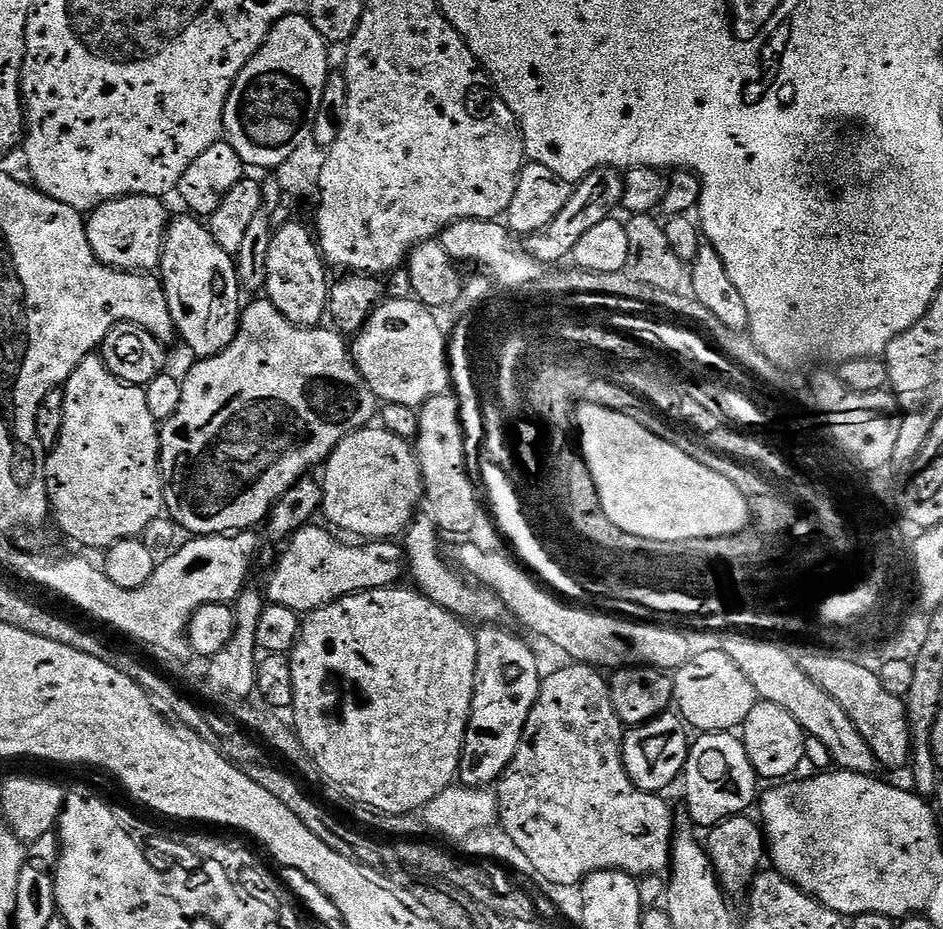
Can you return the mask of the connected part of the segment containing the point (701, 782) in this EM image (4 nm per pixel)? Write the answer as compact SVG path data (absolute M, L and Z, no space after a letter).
M706 732L691 741L683 784L687 819L697 829L711 830L732 816L743 816L749 811L748 807L758 800L756 771L746 754L743 739L732 732Z

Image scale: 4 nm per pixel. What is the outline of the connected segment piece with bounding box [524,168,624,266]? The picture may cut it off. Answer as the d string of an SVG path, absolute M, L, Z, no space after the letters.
M602 168L598 171L590 173L584 180L580 181L569 195L566 206L563 207L562 213L558 218L550 224L542 233L537 233L534 236L527 237L525 241L525 250L538 261L542 266L548 266L548 264L554 264L550 266L556 266L556 264L562 260L568 260L573 252L573 248L576 247L578 241L586 232L590 231L593 226L598 226L600 222L604 222L611 219L611 216L616 208L621 207L624 198L624 178L623 175L617 169Z

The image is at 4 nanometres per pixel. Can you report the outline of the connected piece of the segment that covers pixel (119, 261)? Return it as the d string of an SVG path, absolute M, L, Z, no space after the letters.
M122 196L119 200L107 200L100 204L87 217L88 241L94 254L102 264L118 268L125 272L151 273L159 269L164 254L164 245L170 223L170 212L164 209L165 201L158 196Z

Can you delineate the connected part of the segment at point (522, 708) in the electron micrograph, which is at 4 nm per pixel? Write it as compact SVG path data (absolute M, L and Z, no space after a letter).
M480 626L475 629L475 634L478 646L476 693L472 699L472 716L468 720L468 733L464 739L464 757L460 759L459 779L469 788L484 790L495 785L517 759L516 751L520 748L524 727L529 727L532 707L540 697L542 671L540 672L540 660L536 657L535 650L522 637L507 632L504 626Z

